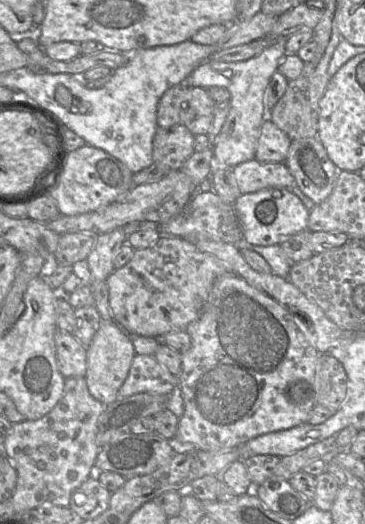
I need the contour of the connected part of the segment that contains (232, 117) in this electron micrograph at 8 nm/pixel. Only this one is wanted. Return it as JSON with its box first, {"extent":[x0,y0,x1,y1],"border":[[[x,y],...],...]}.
{"extent":[185,40,285,172],"border":[[[276,40],[260,54],[238,62],[218,62],[206,60],[199,64],[185,79],[192,87],[227,88],[230,93],[230,109],[220,133],[211,145],[212,172],[214,168],[233,168],[236,165],[255,158],[262,123],[267,118],[264,107],[264,93],[271,76],[285,56],[282,40]]]}

